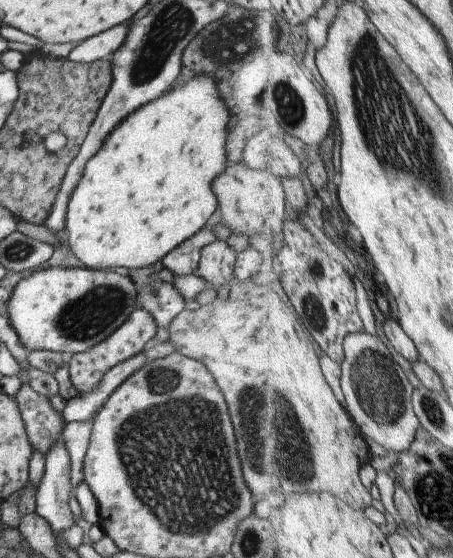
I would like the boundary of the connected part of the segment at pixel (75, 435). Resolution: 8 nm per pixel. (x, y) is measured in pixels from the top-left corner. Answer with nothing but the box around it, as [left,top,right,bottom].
[61,404,103,521]

